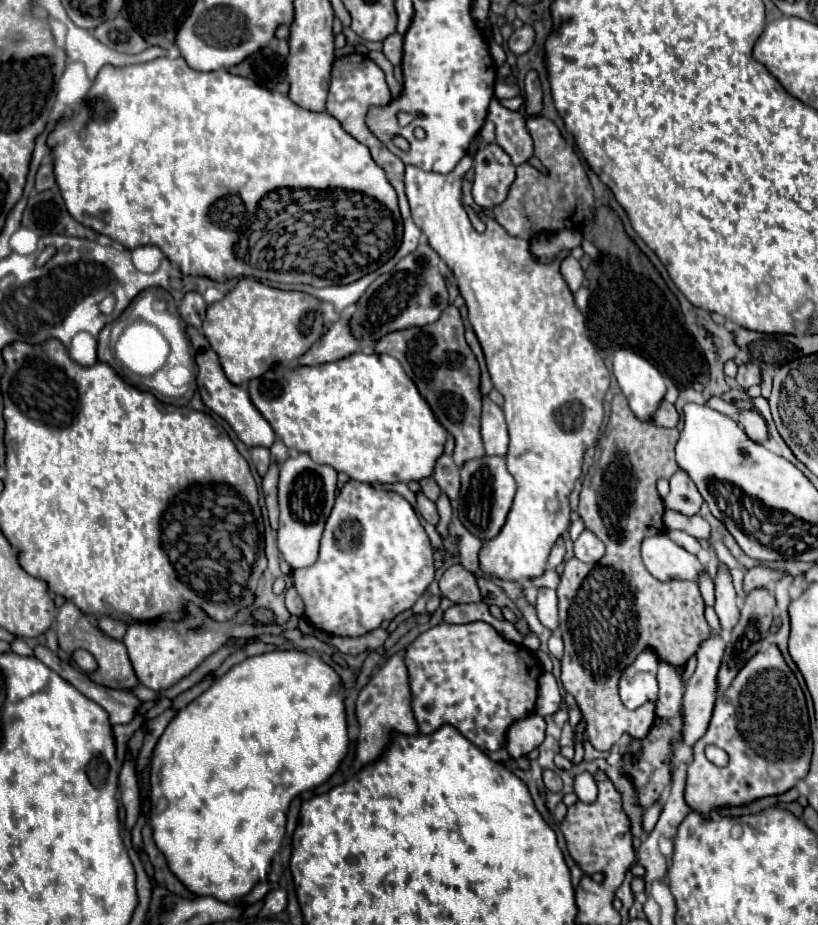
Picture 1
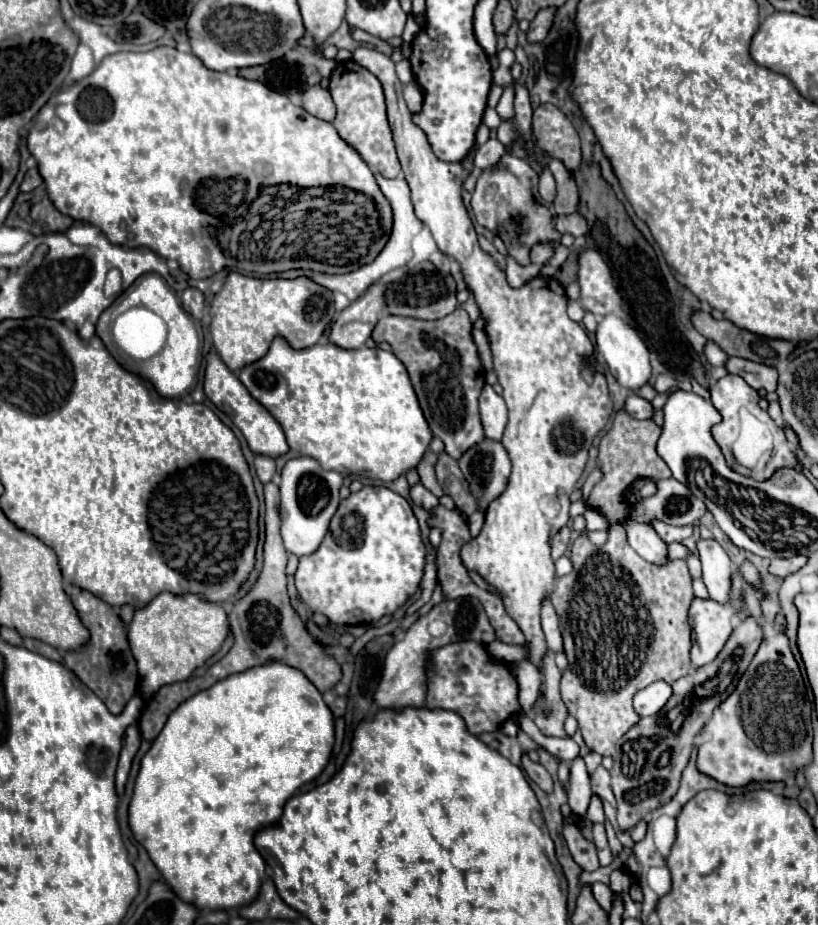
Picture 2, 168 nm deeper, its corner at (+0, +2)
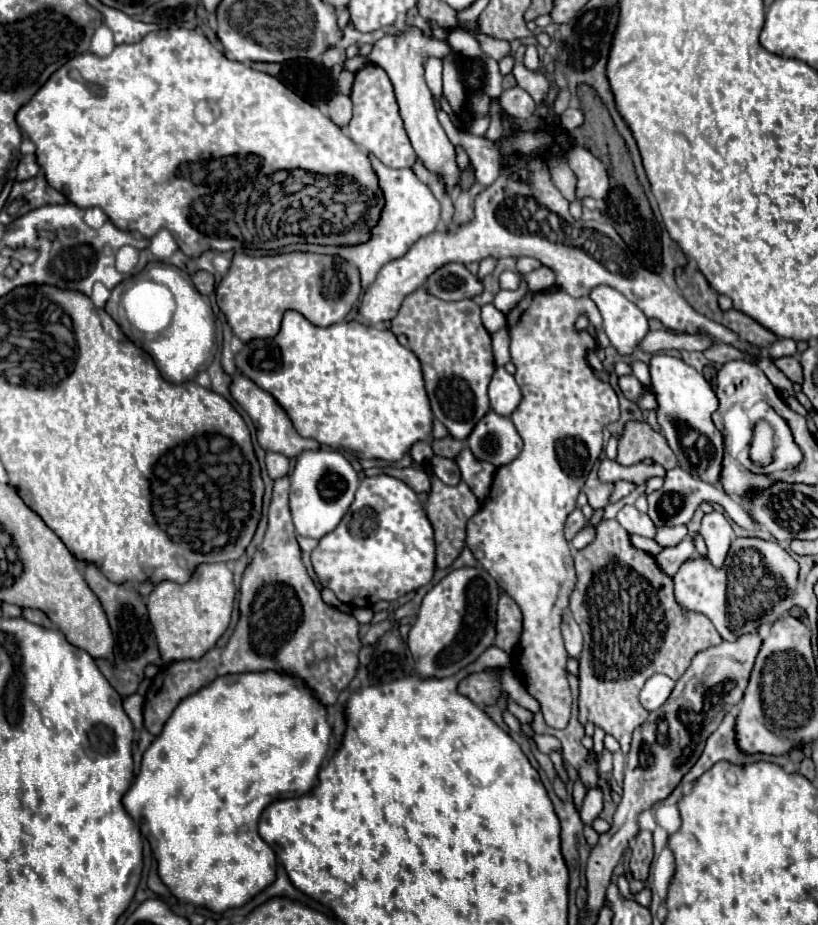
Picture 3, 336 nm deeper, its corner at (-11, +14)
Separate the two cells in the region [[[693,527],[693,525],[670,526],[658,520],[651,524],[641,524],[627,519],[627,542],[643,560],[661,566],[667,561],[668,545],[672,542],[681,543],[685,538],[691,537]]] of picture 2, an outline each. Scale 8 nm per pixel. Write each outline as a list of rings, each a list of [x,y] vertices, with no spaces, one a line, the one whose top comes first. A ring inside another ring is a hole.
[[[633,520],[626,521],[627,542],[643,560],[658,566],[667,561],[668,545],[656,534],[651,524],[641,524]]]
[[[658,520],[651,522],[651,526],[666,545],[670,545],[672,542],[681,543],[685,538],[691,537],[694,531],[693,525],[670,526],[670,524],[659,522]]]

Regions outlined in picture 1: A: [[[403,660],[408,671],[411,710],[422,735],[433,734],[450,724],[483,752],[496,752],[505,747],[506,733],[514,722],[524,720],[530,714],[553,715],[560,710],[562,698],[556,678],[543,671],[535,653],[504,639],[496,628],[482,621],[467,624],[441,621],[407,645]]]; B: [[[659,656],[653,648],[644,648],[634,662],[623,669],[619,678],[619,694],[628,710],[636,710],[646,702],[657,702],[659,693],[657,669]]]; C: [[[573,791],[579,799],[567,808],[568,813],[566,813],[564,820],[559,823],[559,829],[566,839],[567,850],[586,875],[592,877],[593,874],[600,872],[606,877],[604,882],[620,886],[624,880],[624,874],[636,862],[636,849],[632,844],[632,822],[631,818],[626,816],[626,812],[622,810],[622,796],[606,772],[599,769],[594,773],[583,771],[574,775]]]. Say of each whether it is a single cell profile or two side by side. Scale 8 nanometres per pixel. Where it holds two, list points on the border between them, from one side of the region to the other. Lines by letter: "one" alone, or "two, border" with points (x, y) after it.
A: two, border (543, 671), (539, 676), (537, 684), (535, 712)
B: one
C: two, border (593, 773), (592, 776), (597, 788), (596, 797), (591, 802), (581, 801), (579, 798)

